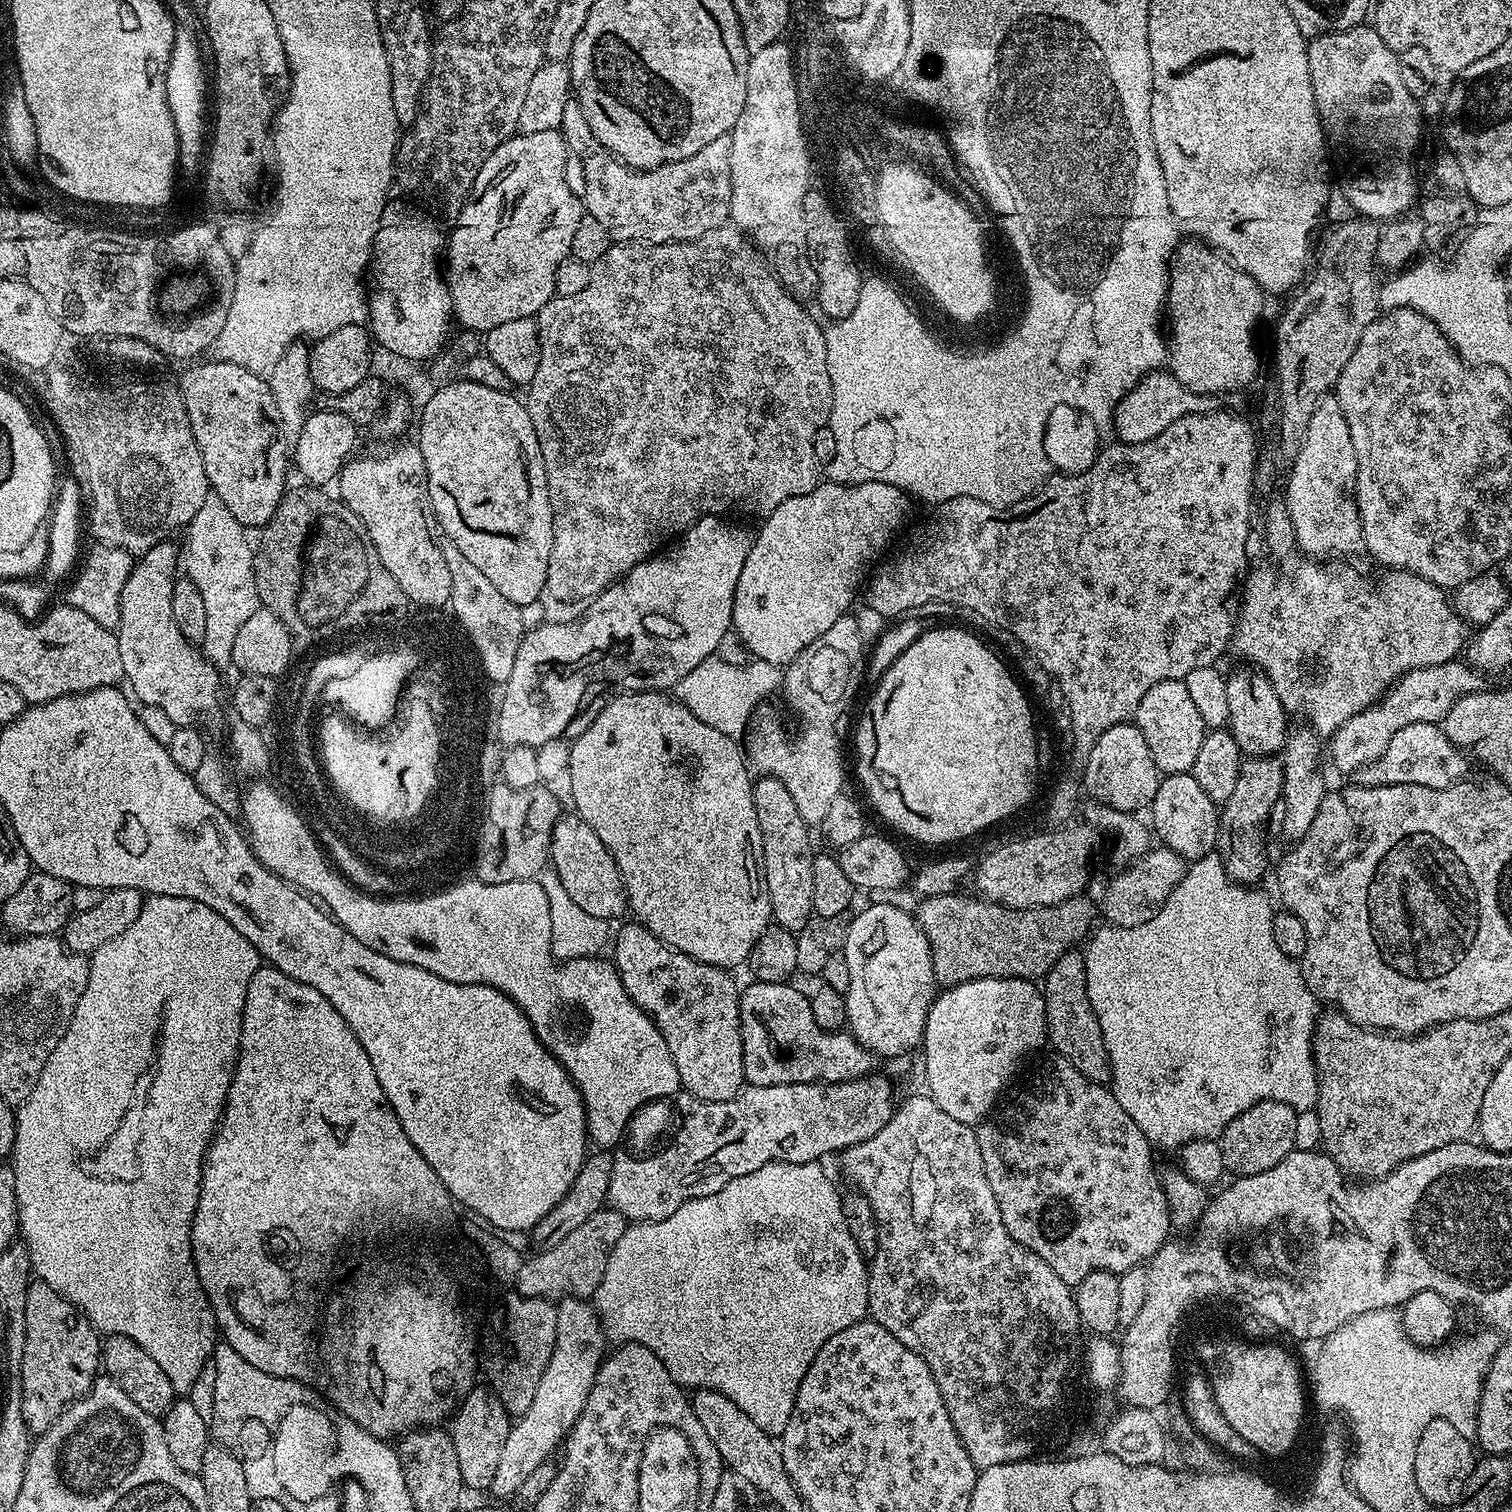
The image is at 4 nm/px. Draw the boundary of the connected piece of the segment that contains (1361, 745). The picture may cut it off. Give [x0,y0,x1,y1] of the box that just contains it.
[1326,659,1485,774]

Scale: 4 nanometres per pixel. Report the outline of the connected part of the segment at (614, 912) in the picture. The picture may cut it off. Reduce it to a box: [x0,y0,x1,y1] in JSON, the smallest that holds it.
[550,815,628,922]

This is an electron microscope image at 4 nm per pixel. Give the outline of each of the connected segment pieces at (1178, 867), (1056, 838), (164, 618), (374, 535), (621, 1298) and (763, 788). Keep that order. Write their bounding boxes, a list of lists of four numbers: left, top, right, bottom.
[[1102,846,1188,928],[975,826,1098,908],[116,542,220,728],[338,442,452,604],[594,1160,869,1434],[752,774,814,932]]

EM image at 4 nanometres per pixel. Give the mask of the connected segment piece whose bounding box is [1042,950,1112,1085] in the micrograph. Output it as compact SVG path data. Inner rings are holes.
M1073 950L1062 954L1058 962L1042 977L1044 994L1044 1023L1046 1040L1053 1044L1055 1051L1066 1057L1086 1078L1107 1085L1112 1079L1112 1068L1108 1065L1106 1042L1102 1038L1102 1026L1098 1022L1098 1014L1094 1014L1094 1006L1090 1006L1090 998L1086 990L1086 966L1084 952Z

